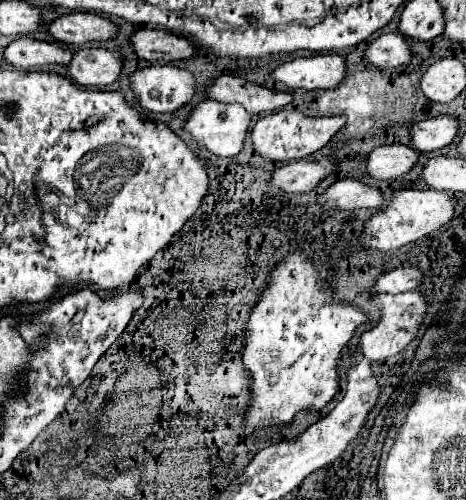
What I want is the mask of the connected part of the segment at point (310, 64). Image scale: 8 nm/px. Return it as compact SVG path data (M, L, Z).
M337 53L299 57L271 71L275 83L285 83L289 89L331 89L345 75L345 59Z

